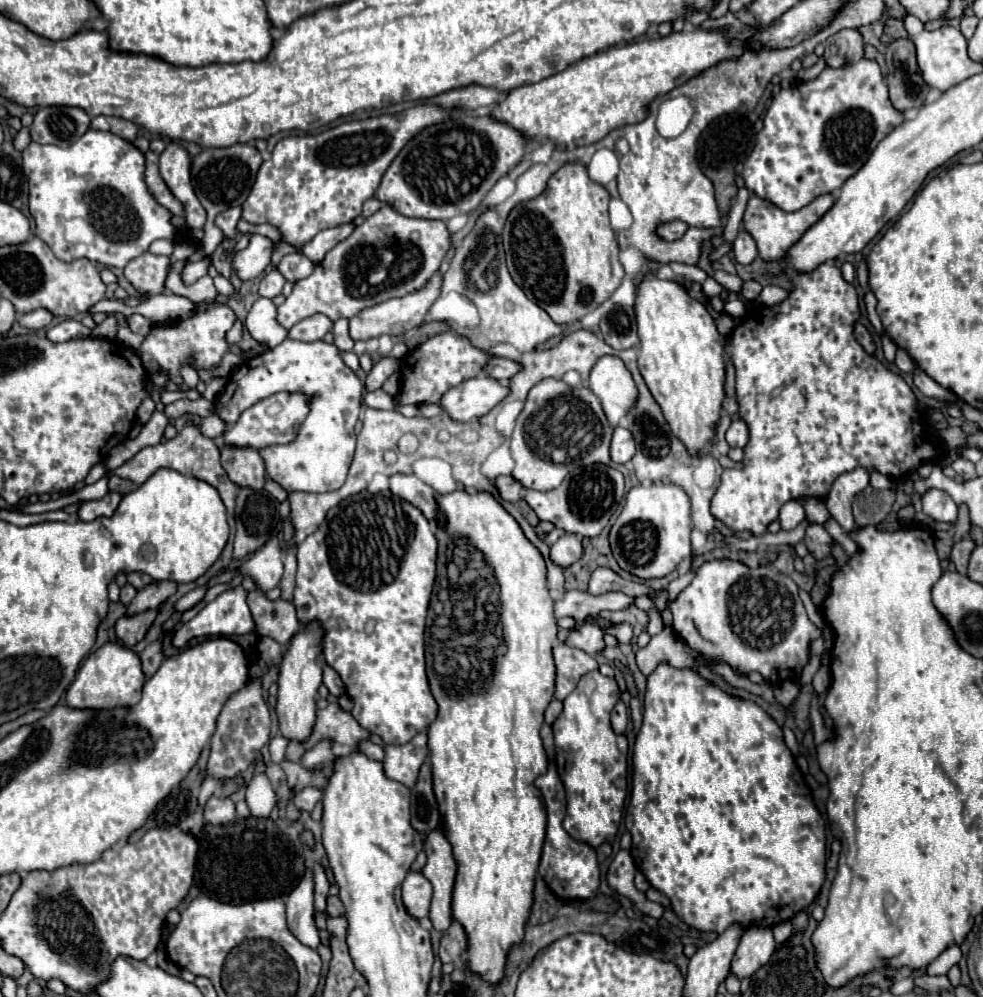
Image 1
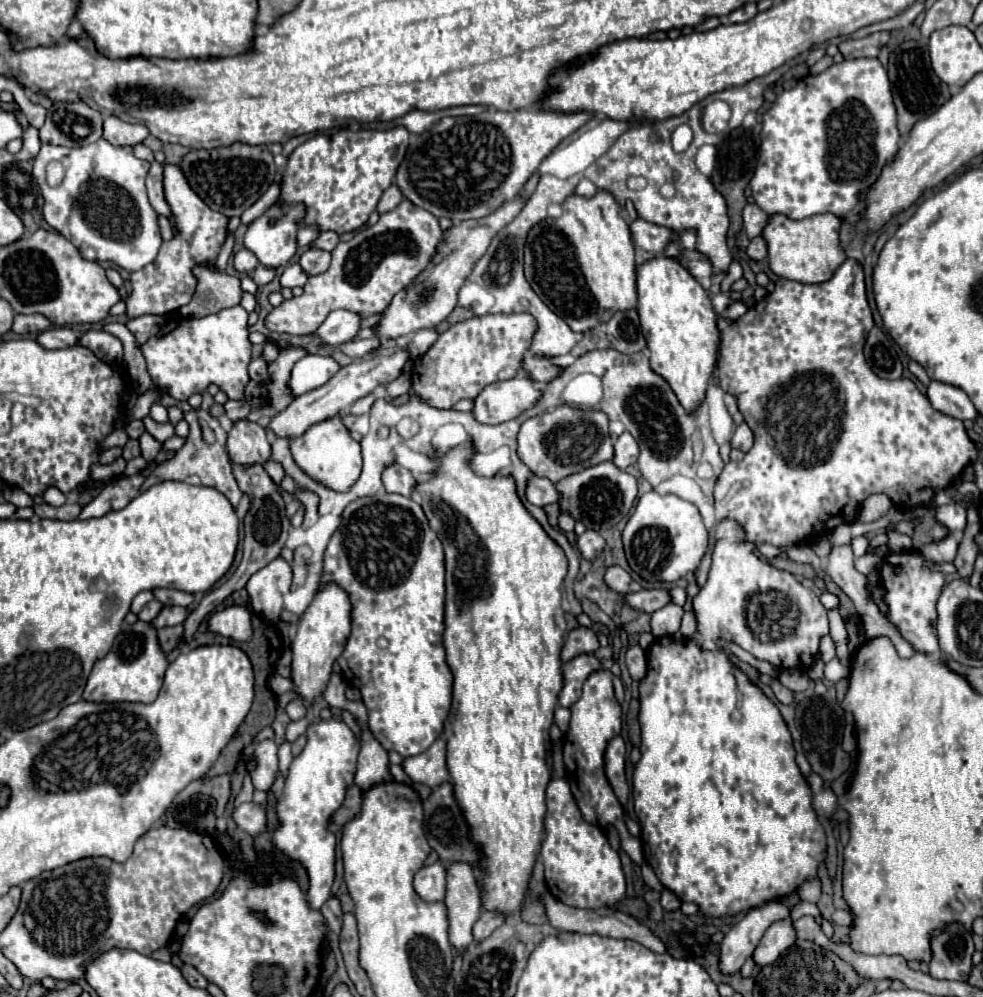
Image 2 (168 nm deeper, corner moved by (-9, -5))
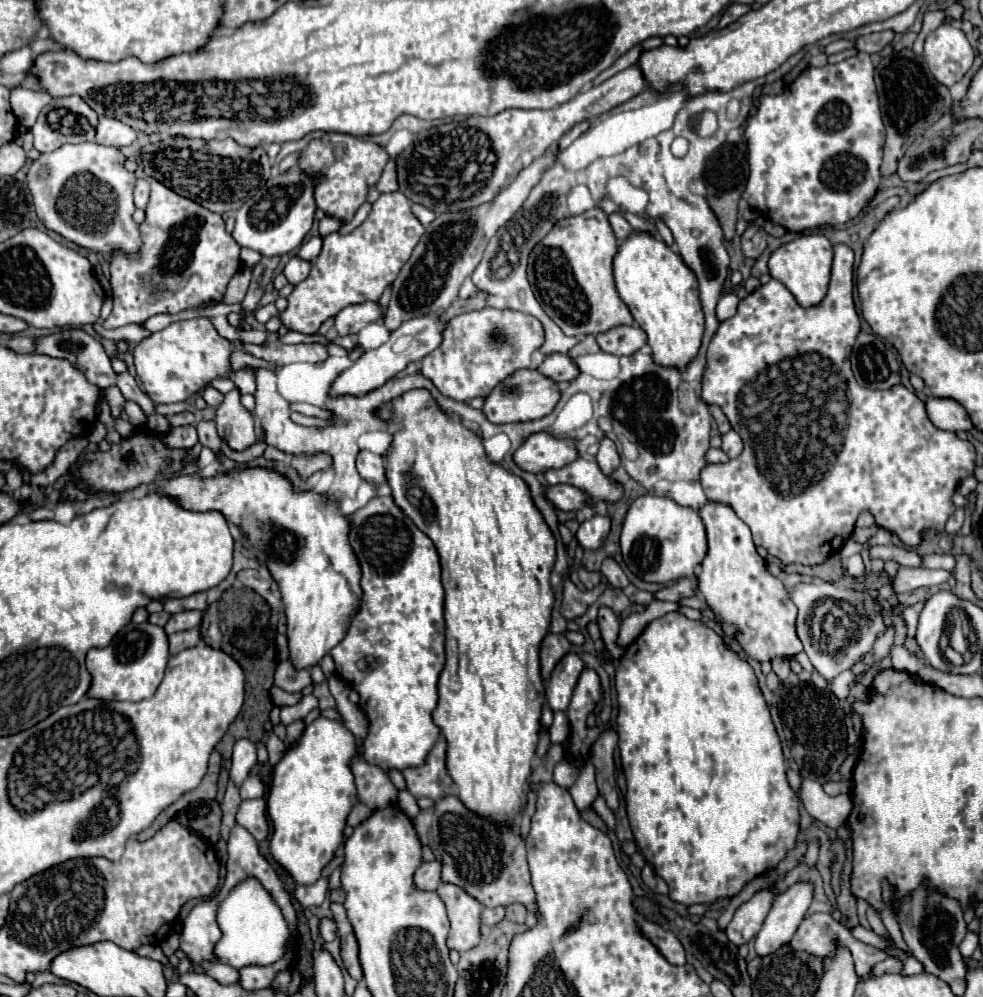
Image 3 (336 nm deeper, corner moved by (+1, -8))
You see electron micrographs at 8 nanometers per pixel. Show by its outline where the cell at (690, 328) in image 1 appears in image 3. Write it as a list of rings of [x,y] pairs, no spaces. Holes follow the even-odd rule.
[[[634,231],[618,247],[614,257],[614,279],[620,299],[628,305],[636,325],[648,335],[654,361],[684,369],[698,353],[704,333],[704,313],[698,299],[696,275],[688,269],[684,259],[660,237],[648,231]]]

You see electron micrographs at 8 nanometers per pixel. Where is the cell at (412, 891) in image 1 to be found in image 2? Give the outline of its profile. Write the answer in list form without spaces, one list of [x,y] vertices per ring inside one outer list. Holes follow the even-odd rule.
[[[440,862],[432,866],[424,866],[416,876],[414,876],[414,890],[416,894],[430,902],[442,902],[444,892],[446,892],[446,870]]]

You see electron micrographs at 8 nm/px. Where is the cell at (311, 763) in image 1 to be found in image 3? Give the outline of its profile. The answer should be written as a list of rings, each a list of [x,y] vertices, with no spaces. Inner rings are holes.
[[[318,717],[272,769],[268,793],[268,817],[272,825],[270,851],[300,885],[316,883],[324,865],[344,841],[346,817],[358,803],[354,775],[350,771],[354,753],[356,737],[344,723]]]

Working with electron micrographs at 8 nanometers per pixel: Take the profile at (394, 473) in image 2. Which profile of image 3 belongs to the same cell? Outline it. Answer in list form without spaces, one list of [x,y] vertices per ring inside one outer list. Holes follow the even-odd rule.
[[[360,451],[356,457],[356,467],[362,479],[366,481],[374,481],[378,485],[386,483],[386,465],[384,465],[384,457],[374,455],[370,451]]]

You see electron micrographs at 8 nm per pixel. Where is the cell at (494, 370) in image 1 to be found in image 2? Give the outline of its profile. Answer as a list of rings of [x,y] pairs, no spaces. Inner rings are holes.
[[[526,352],[526,356],[522,358],[522,370],[530,380],[534,380],[540,386],[544,386],[546,382],[550,382],[560,374],[560,368],[554,366],[548,358],[534,356],[532,352]]]

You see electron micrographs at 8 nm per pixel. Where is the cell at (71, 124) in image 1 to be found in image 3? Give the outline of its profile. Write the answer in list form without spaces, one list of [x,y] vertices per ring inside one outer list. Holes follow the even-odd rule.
[[[78,95],[70,97],[70,109],[84,109],[84,121],[80,115],[72,113],[66,105],[66,99],[58,99],[52,105],[44,107],[42,113],[38,115],[36,125],[32,127],[34,133],[34,147],[42,153],[54,151],[62,147],[64,143],[82,143],[82,141],[94,141],[96,125],[98,125],[98,115],[80,99]],[[52,111],[60,111],[62,117],[58,121],[50,121]]]

